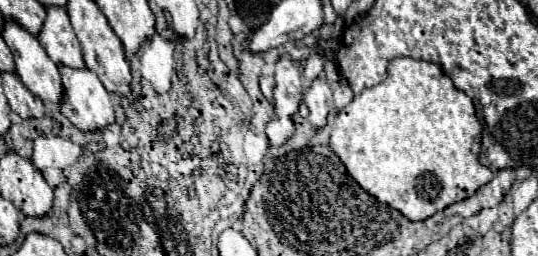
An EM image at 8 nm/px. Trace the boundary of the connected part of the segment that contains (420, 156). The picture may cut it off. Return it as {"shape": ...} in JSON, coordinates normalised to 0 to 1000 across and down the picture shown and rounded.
{"shape":[[[730,230],[719,309],[671,371],[630,434],[619,512],[615,582],[641,645],[645,676],[701,785],[738,816],[760,863],[786,863],[812,824],[875,770],[890,730],[913,707],[913,660],[890,637],[894,480],[883,457],[879,402],[868,371],[842,340],[838,309],[809,246],[775,230]]]}

